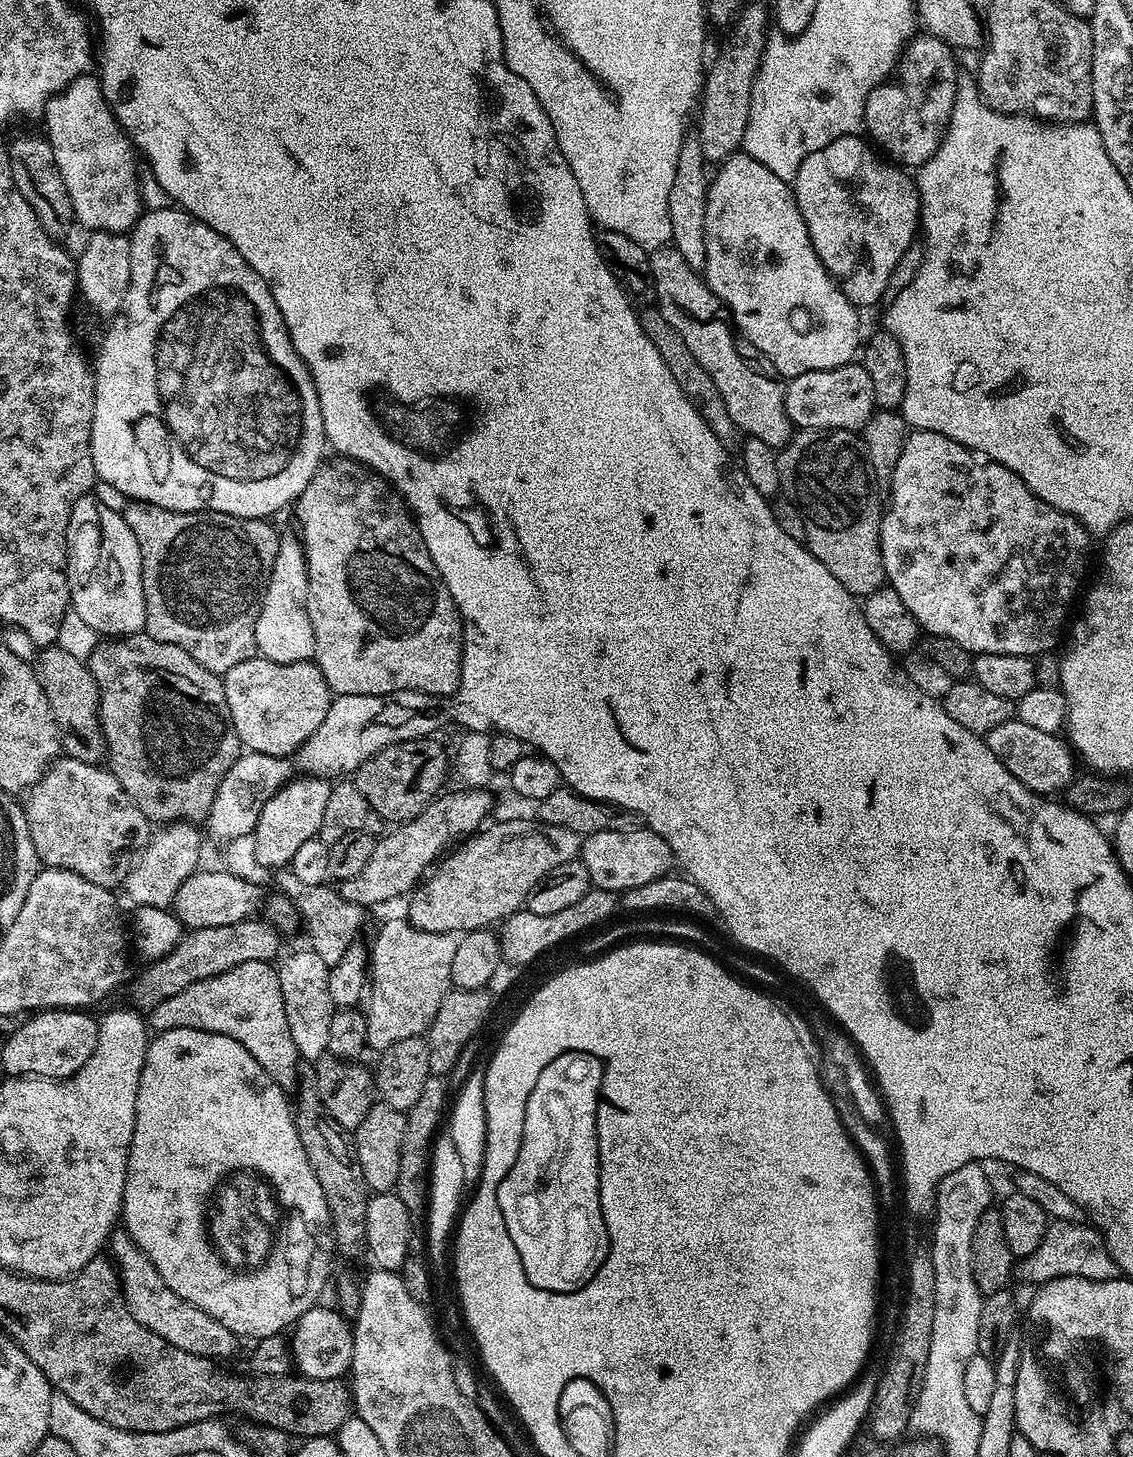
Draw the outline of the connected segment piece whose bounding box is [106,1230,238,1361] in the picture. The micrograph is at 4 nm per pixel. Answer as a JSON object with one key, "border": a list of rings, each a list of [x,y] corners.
{"border":[[[123,1230],[113,1231],[107,1245],[110,1259],[115,1264],[120,1278],[120,1289],[124,1295],[124,1304],[139,1324],[146,1326],[158,1338],[166,1338],[170,1346],[178,1346],[178,1350],[186,1350],[186,1354],[201,1356],[207,1360],[219,1361],[220,1356],[232,1356],[236,1352],[238,1338],[218,1318],[210,1318],[198,1306],[186,1302],[186,1298],[178,1298],[166,1282],[162,1282],[162,1274],[154,1270],[154,1262],[146,1258],[146,1254],[136,1245],[134,1238]]]}

